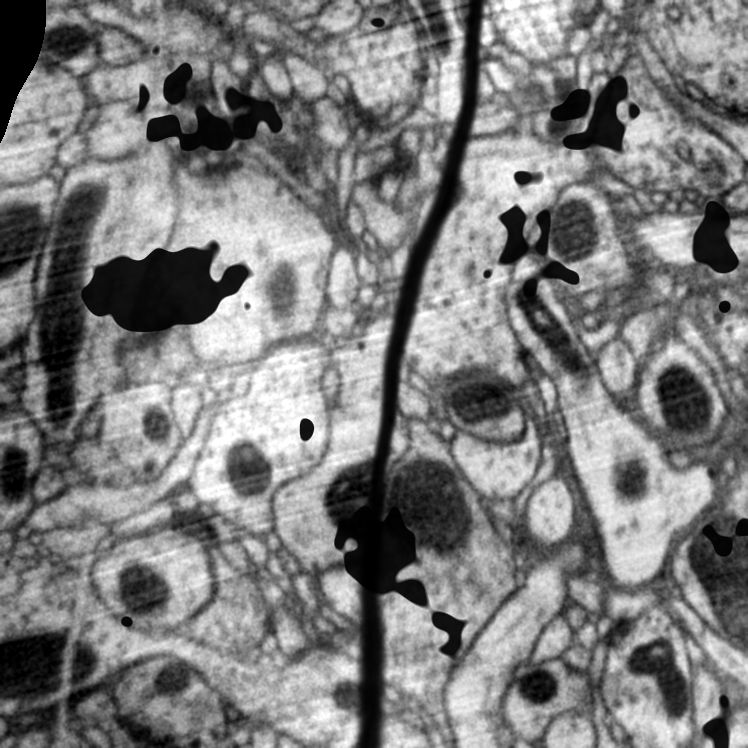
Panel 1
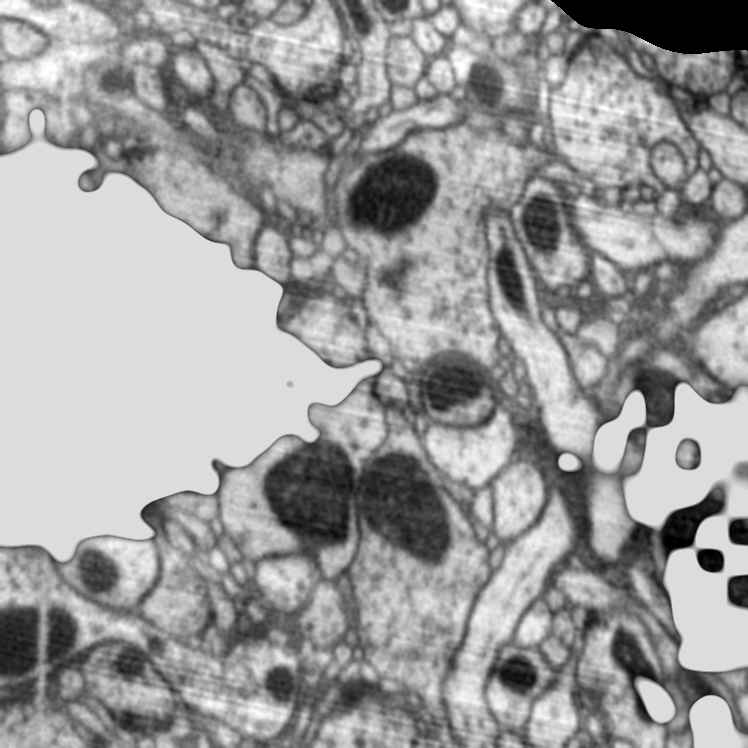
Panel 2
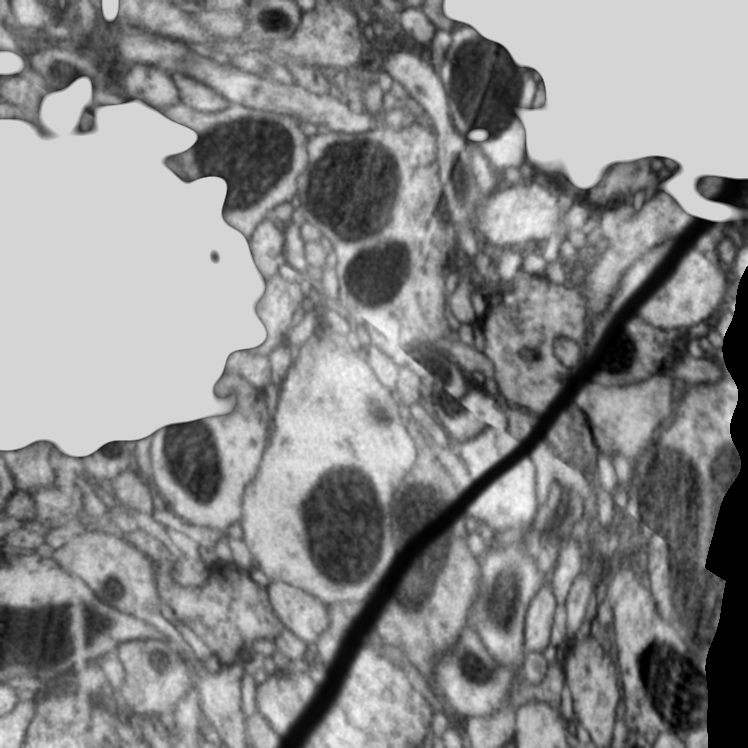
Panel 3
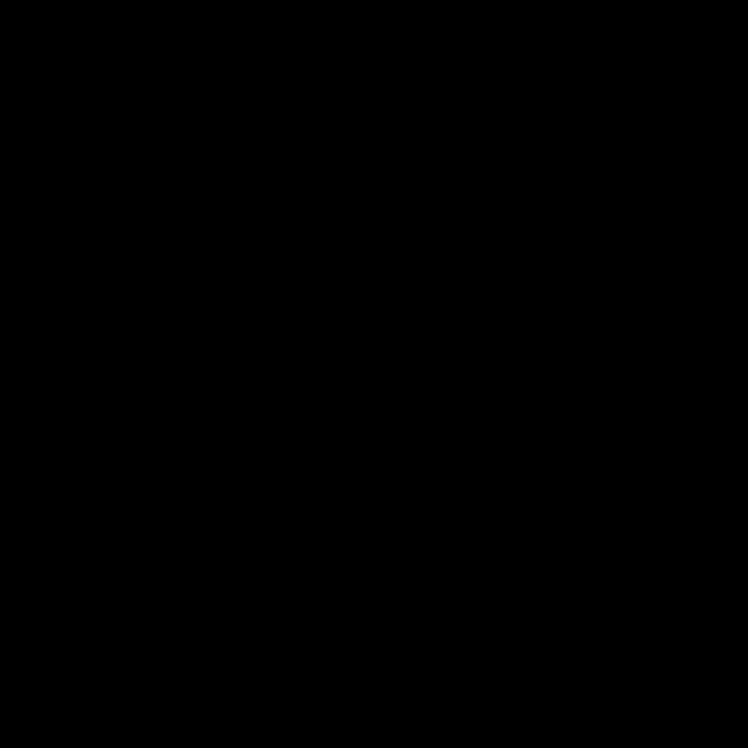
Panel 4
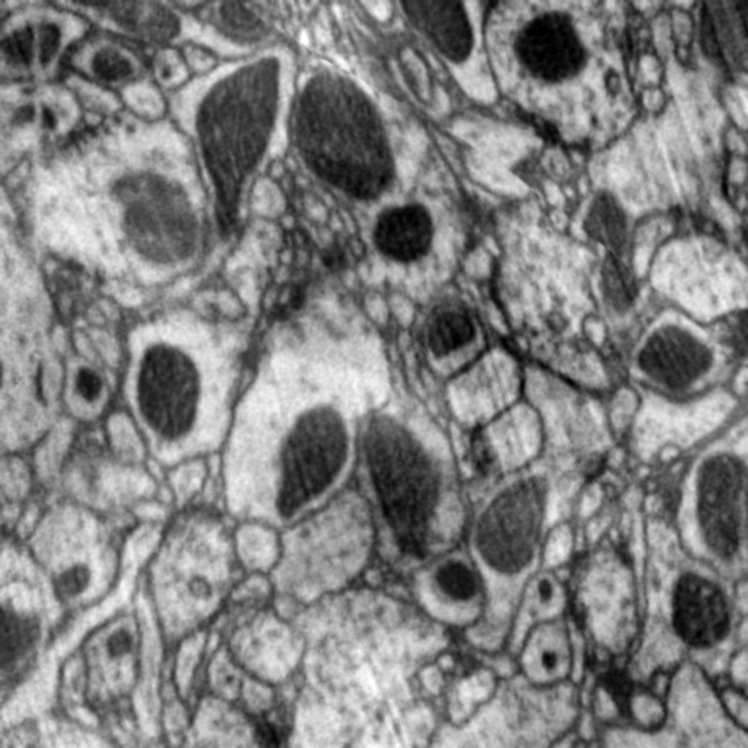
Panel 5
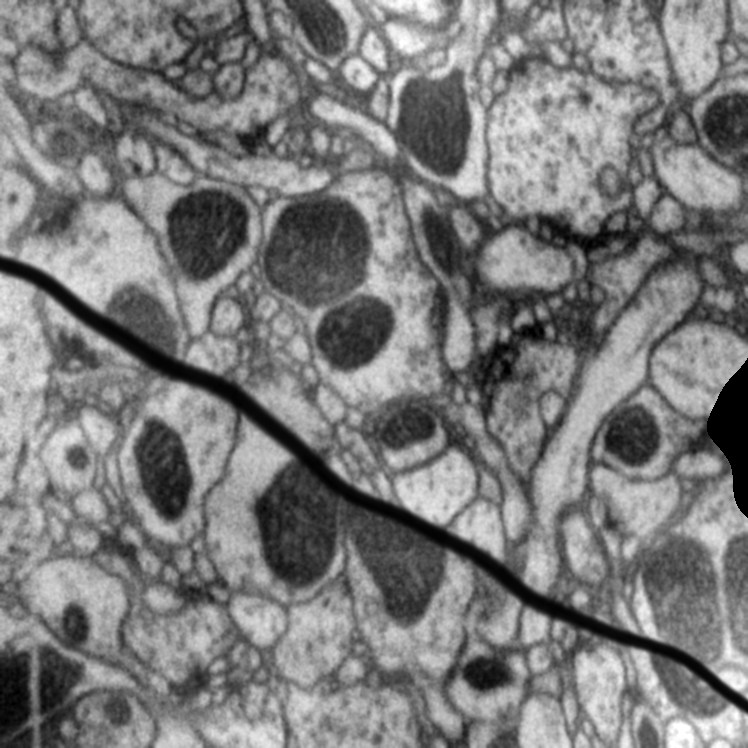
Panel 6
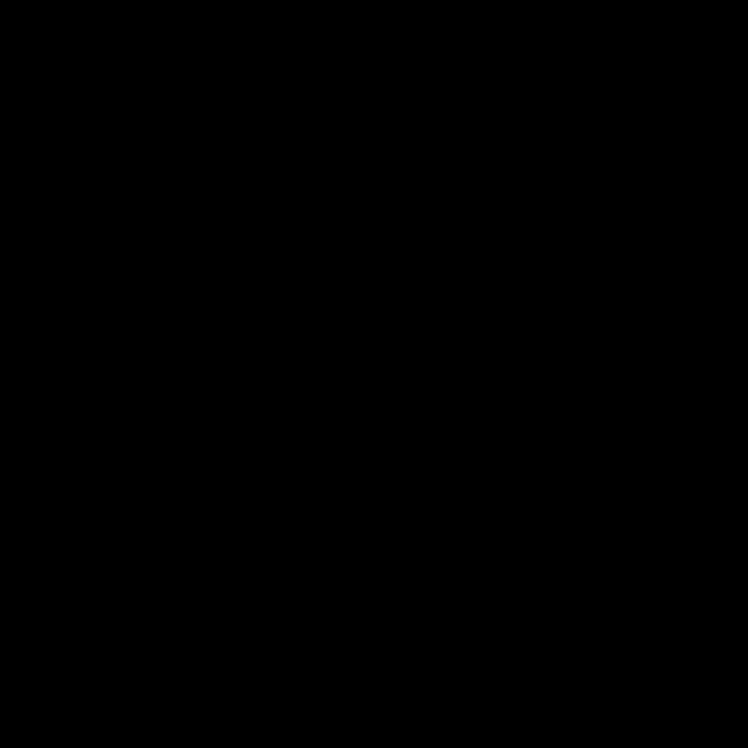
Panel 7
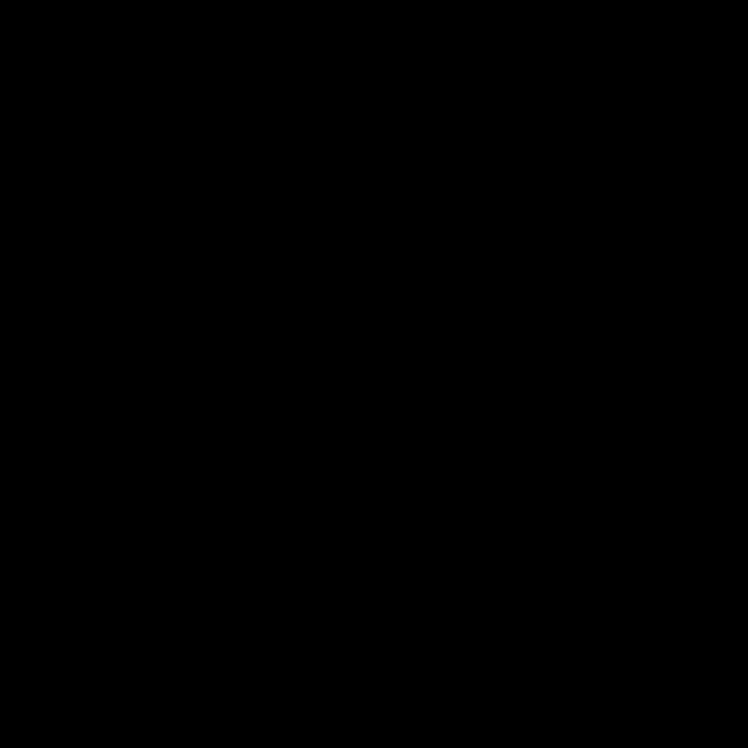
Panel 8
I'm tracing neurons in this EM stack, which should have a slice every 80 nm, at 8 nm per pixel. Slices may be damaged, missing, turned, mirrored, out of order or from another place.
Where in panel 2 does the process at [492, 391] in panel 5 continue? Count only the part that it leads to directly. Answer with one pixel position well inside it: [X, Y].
[474, 457]

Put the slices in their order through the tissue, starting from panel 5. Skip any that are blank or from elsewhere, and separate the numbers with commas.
5, 3, 6, 2, 1

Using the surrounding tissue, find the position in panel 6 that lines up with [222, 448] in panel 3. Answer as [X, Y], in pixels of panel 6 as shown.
[187, 450]

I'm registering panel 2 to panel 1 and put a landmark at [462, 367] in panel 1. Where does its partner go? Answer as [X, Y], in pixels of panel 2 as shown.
[441, 352]

